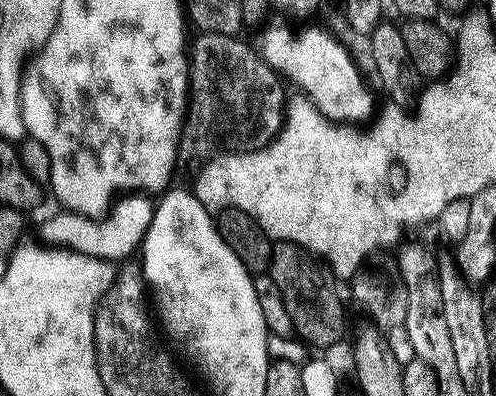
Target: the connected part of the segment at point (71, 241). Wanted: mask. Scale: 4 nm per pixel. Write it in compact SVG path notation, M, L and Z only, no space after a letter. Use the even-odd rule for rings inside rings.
M131 194L120 199L102 218L80 216L78 212L59 210L43 224L43 240L52 244L55 250L66 250L81 256L92 256L108 262L123 262L140 249L151 219L155 213L155 204L146 195ZM120 203L120 204L119 204ZM119 204L119 205L118 205ZM127 256L127 257L126 257Z

